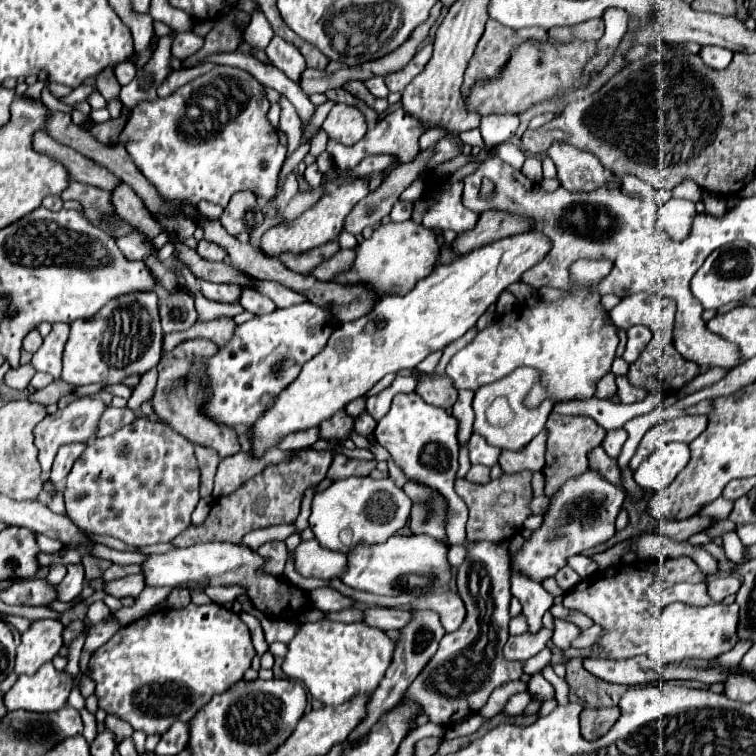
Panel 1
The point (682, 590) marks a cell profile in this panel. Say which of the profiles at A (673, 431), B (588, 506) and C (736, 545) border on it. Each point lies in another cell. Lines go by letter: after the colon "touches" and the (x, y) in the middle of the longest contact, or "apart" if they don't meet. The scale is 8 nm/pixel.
A: apart
B: apart
C: apart

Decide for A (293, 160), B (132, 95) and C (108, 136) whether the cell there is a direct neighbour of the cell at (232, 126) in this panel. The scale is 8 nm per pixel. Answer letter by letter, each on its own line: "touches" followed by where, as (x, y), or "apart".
A: touches (279, 172)
B: touches (144, 100)
C: touches (123, 131)

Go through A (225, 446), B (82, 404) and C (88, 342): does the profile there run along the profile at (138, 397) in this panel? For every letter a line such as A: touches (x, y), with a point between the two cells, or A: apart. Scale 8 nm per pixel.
A: touches (156, 383)
B: apart
C: touches (148, 370)

